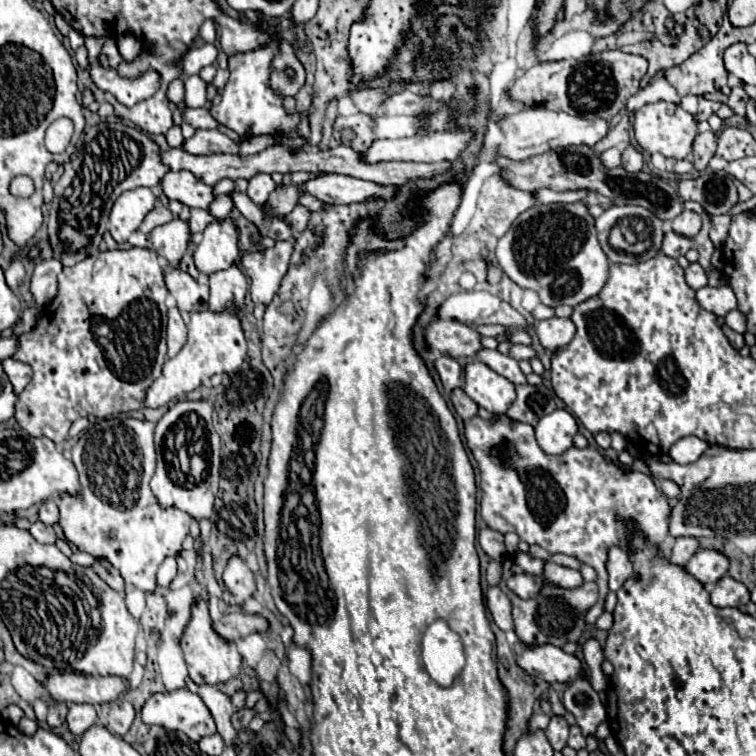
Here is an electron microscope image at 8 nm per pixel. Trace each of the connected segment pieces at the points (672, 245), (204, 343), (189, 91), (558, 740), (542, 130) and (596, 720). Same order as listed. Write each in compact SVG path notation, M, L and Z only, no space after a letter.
M667 230L665 232L665 238L663 238L663 244L661 244L661 252L665 256L671 256L671 258L679 258L683 256L689 248L691 248L691 240L689 238L683 238L679 234L675 234L673 230Z
M195 312L191 314L189 320L189 332L187 332L187 342L181 348L181 352L175 358L169 358L163 366L163 374L151 384L147 390L145 406L147 408L161 408L167 406L169 402L181 398L183 394L197 390L205 380L209 380L213 374L231 374L235 372L247 352L247 342L243 336L241 322L235 318L235 314L223 312Z
M185 76L185 104L189 108L205 106L207 102L207 84L199 76Z
M553 716L545 730L545 736L547 736L549 744L553 746L553 750L563 750L567 746L567 738L569 738L569 726L567 726L565 718Z
M527 108L523 112L505 116L499 122L499 128L505 134L505 142L499 148L499 154L511 160L527 160L565 146L595 146L609 132L609 122L605 118L583 118L569 116L565 112L551 112L547 108Z
M579 678L567 686L563 694L563 706L575 716L577 726L585 736L593 736L597 726L607 718L605 706L585 678Z

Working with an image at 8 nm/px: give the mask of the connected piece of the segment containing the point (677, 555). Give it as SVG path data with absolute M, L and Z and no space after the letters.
M679 538L671 550L669 562L675 566L685 566L687 560L697 552L697 548L699 548L697 538Z

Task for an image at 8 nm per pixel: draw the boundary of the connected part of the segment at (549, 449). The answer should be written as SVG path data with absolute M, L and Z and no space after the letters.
M555 410L539 420L535 436L541 450L549 456L565 454L573 448L573 436L577 434L577 422L567 410Z

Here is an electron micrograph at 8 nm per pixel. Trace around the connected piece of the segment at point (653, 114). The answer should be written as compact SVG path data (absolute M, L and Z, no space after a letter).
M655 102L655 104L645 104L637 114L635 114L635 138L643 150L649 154L663 154L667 158L683 160L691 152L693 138L697 134L697 122L695 118L685 112L679 104L667 104L667 102Z

